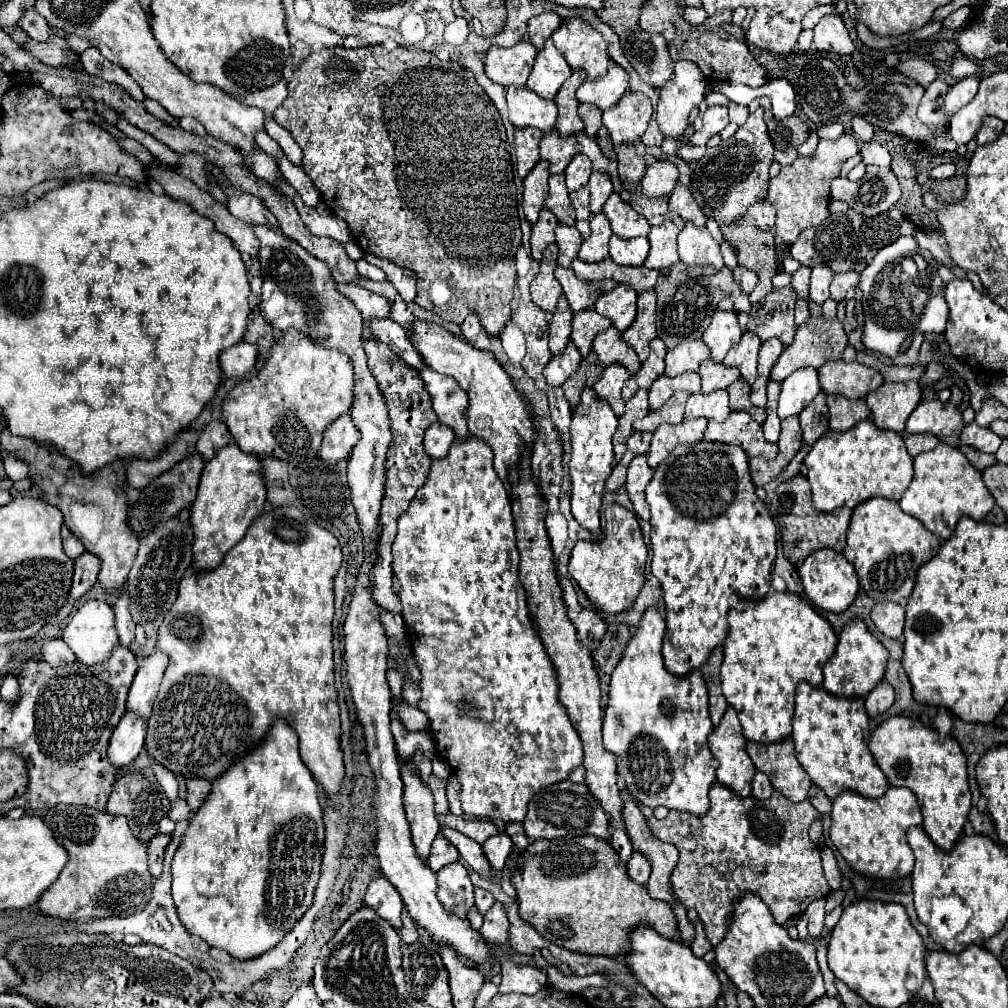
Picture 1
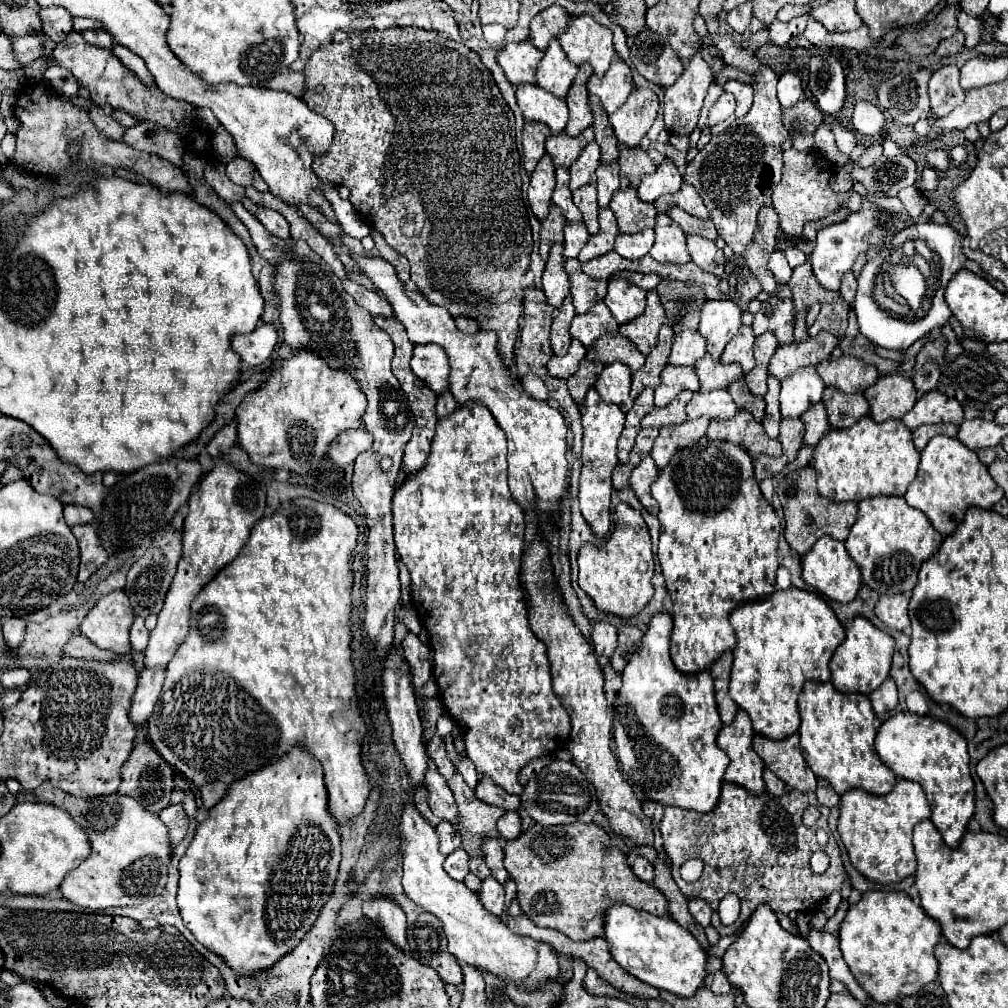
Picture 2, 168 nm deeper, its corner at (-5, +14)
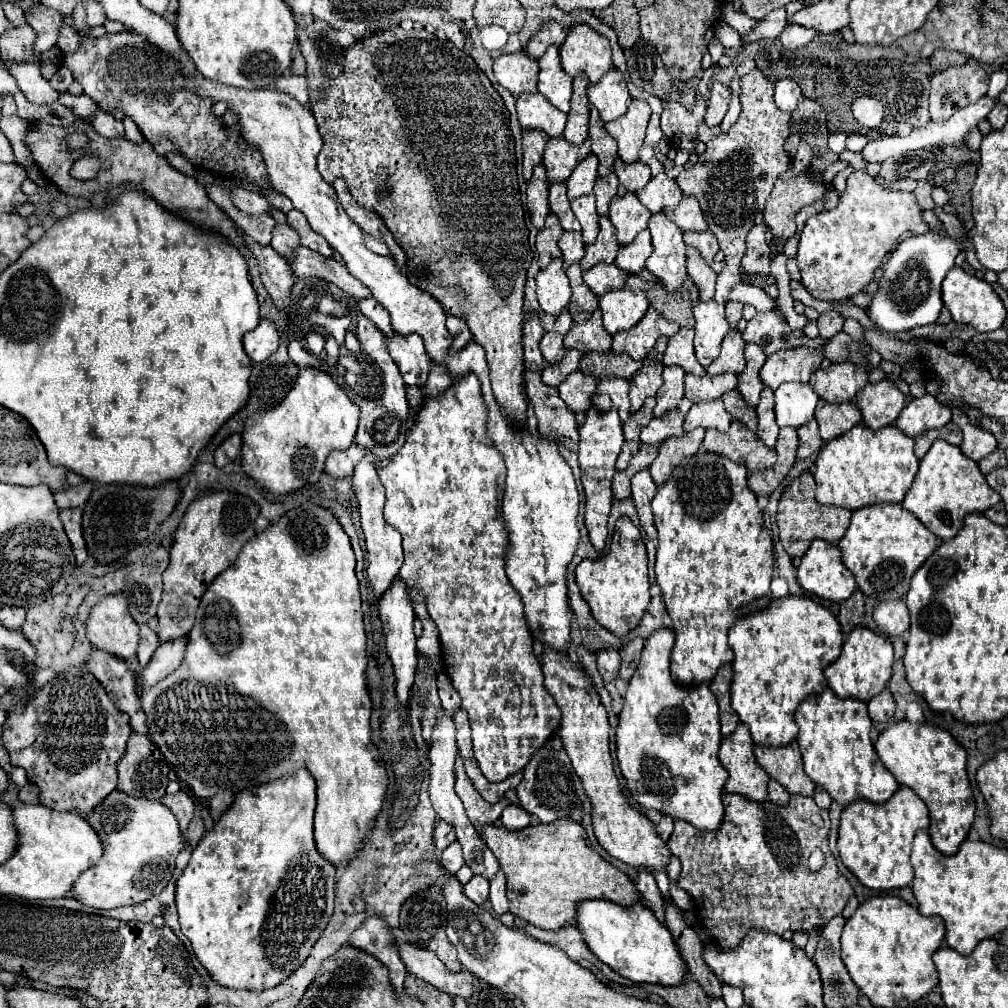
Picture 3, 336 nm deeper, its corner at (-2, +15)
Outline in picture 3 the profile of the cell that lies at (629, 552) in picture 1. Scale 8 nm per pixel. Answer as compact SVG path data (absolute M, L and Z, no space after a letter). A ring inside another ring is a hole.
M627 516L619 518L615 524L609 554L605 552L599 560L583 560L575 568L575 582L593 618L615 636L625 636L641 622L651 602L647 578L647 552L639 528Z

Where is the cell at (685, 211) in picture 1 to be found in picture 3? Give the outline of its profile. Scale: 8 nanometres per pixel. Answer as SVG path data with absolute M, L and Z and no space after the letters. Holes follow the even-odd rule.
M683 196L679 208L665 212L669 216L671 222L675 222L683 232L695 230L695 232L703 232L707 230L707 222L703 218L703 212L699 208L699 202L693 196Z

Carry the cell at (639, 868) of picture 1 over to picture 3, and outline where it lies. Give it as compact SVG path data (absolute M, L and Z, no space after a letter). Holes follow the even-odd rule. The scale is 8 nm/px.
M639 872L639 878L635 884L637 884L637 890L643 896L647 908L657 916L659 922L665 924L665 902L663 902L663 896L657 888L653 874L651 872Z

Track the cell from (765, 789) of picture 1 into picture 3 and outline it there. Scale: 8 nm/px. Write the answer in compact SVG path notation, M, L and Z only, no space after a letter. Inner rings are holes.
M769 780L769 800L771 802L775 802L779 806L785 806L785 804L789 804L789 798L791 798L789 792L779 782Z

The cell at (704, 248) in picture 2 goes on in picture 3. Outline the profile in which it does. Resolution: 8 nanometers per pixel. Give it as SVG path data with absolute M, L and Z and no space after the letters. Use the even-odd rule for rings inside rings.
M691 246L687 248L687 274L695 282L695 286L699 290L699 298L703 302L711 300L715 294L717 274L711 270L709 264L705 264L705 260L699 256L699 252L695 252L695 248L691 248Z

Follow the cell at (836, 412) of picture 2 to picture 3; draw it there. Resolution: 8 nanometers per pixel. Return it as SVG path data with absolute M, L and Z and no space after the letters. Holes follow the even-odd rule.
M819 400L815 408L815 420L819 424L823 442L829 442L857 426L861 422L861 412L853 402L827 404L825 400Z

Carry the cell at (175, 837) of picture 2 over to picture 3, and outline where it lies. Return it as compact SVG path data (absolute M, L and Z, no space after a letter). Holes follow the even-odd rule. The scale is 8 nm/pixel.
M177 792L177 794L165 794L163 798L161 798L161 802L167 806L167 808L171 808L171 812L177 816L177 820L179 820L179 826L181 826L181 830L185 832L187 830L187 826L189 826L189 822L191 822L191 818L193 818L193 810L195 810L195 804L193 804L193 800L185 794L185 792Z

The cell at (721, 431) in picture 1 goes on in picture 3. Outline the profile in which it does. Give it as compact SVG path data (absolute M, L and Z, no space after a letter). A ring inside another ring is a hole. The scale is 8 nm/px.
M733 422L725 434L715 432L715 430L707 430L705 440L703 440L703 448L707 452L725 456L733 462L745 464L749 472L767 470L775 464L775 452L771 448L767 448L757 438L755 432L747 430L747 426L739 424L739 422Z

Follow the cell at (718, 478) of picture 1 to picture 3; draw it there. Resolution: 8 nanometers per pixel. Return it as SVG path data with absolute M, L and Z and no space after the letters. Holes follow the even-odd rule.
M703 448L695 456L683 460L683 464L675 468L671 478L663 486L657 488L657 494L655 494L653 502L651 502L651 510L653 510L655 528L659 532L655 580L657 580L659 588L663 590L663 602L667 606L667 612L669 612L671 620L673 620L673 632L675 632L675 646L671 650L671 674L673 674L675 682L679 682L683 686L709 684L723 664L733 662L733 650L727 644L727 632L733 626L733 622L739 620L741 616L749 616L749 614L765 610L769 606L769 602L773 600L773 594L771 594L771 588L769 588L771 578L773 578L773 542L771 542L771 536L769 536L769 532L765 528L763 512L757 508L757 496L747 488L747 468L743 468L743 464L735 464L735 462L723 458L723 456L709 454Z

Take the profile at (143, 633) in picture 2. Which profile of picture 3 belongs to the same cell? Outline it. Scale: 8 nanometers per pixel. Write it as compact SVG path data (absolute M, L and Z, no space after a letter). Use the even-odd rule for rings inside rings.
M141 624L141 640L139 640L139 648L137 648L137 656L139 656L139 666L141 668L147 666L147 662L151 660L151 656L157 650L159 644L161 642L159 642L157 634L147 624Z

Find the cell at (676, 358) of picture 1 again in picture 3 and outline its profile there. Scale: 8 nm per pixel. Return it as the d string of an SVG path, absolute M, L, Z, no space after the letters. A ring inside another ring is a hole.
M679 328L679 332L673 338L669 338L663 364L665 366L677 364L693 376L705 376L705 368L697 362L693 352L693 334L695 332L691 328Z

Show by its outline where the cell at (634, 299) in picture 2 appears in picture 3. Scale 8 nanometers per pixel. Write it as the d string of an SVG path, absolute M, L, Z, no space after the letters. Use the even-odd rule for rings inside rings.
M629 276L627 284L621 290L607 292L599 300L603 312L603 326L613 336L621 330L633 328L649 308L647 292L651 290L653 280L641 280L639 276Z

